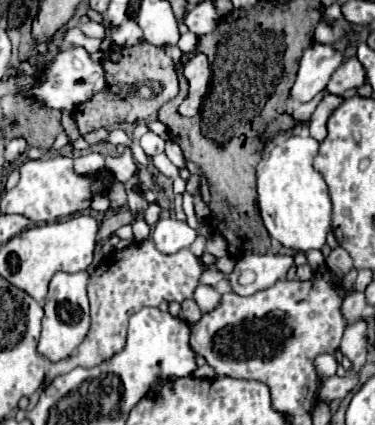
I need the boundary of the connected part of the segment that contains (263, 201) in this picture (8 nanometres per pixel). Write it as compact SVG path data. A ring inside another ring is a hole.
M294 135L278 143L258 167L257 204L272 239L294 251L322 249L332 231L332 201L324 177L314 169L318 141L310 135Z

